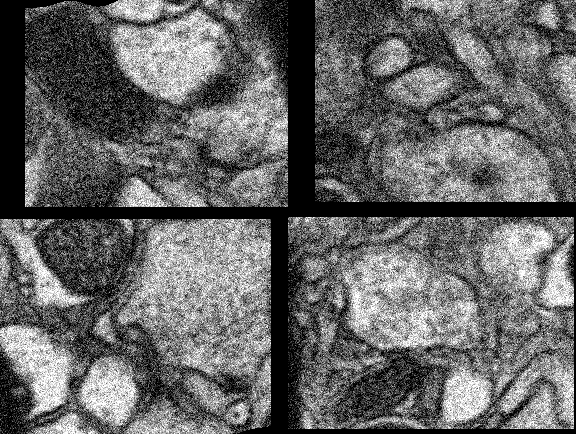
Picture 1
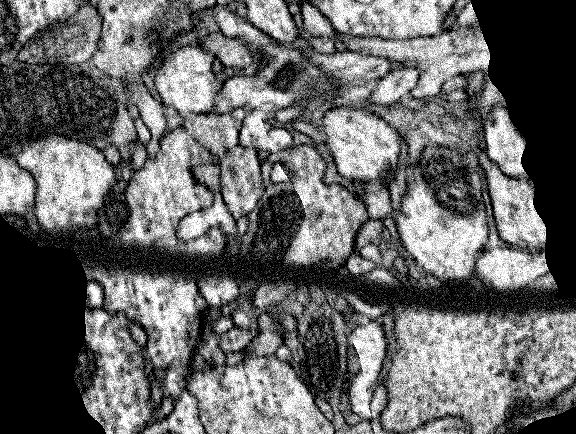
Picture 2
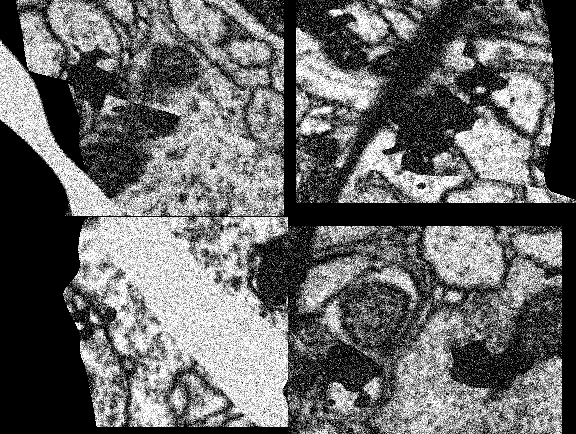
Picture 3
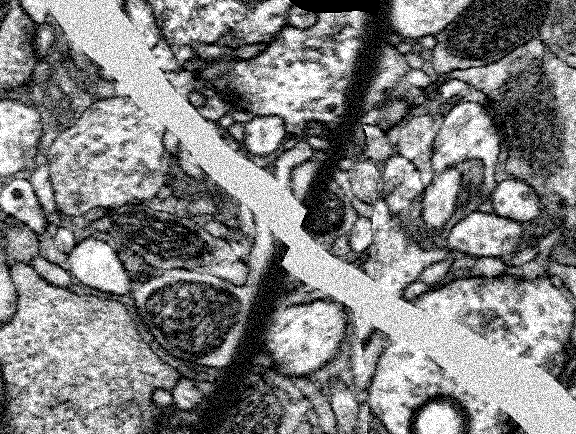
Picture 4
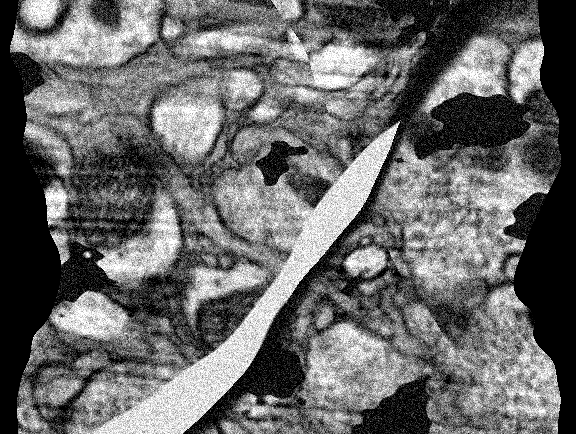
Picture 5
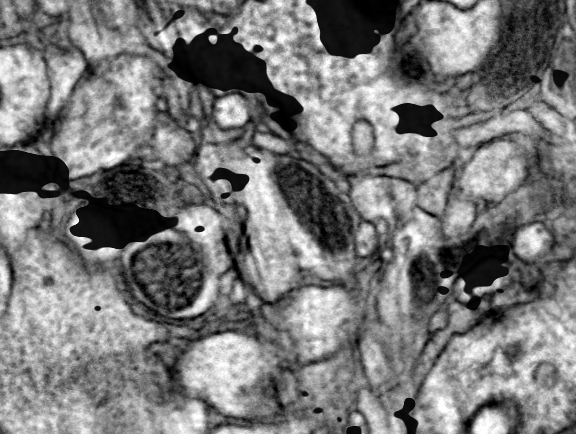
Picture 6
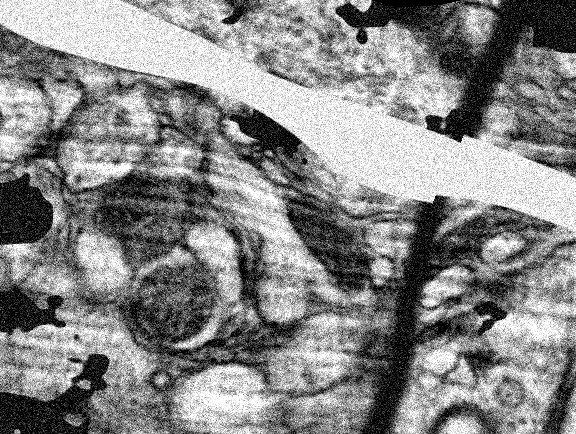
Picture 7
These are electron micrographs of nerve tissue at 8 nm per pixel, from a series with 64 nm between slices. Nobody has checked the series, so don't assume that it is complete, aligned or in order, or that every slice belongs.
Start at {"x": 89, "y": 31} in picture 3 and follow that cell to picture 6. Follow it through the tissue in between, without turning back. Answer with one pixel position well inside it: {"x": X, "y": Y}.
{"x": 455, "y": 42}

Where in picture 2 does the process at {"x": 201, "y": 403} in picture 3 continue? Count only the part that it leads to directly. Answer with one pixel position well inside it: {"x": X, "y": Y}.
{"x": 236, "y": 338}

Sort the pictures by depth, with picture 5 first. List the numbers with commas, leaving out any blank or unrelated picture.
5, 1, 4, 2, 6, 7, 3

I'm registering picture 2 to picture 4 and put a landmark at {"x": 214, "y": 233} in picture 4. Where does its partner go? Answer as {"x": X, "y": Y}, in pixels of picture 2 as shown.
{"x": 301, "y": 295}

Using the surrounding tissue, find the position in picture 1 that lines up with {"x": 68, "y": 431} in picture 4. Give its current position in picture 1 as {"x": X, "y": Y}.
{"x": 231, "y": 356}

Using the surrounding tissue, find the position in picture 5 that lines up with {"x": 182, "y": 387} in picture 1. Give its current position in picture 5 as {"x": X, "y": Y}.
{"x": 69, "y": 372}

